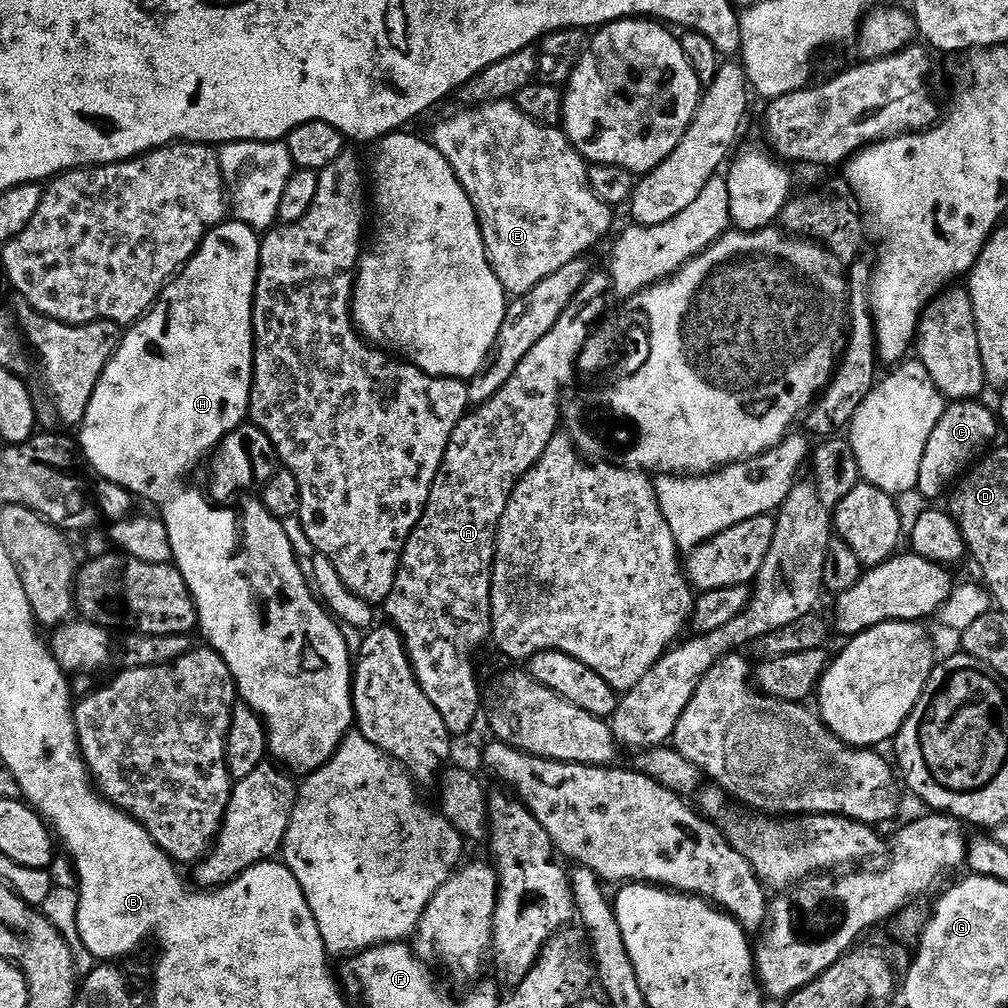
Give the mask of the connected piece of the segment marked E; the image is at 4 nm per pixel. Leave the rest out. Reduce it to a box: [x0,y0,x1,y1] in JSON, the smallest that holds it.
[430,100,613,297]

